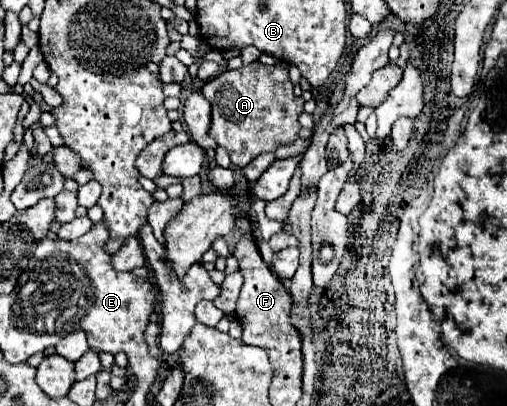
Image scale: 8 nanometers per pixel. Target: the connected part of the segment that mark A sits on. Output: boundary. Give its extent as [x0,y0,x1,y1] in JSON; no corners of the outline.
[201,61,303,167]

